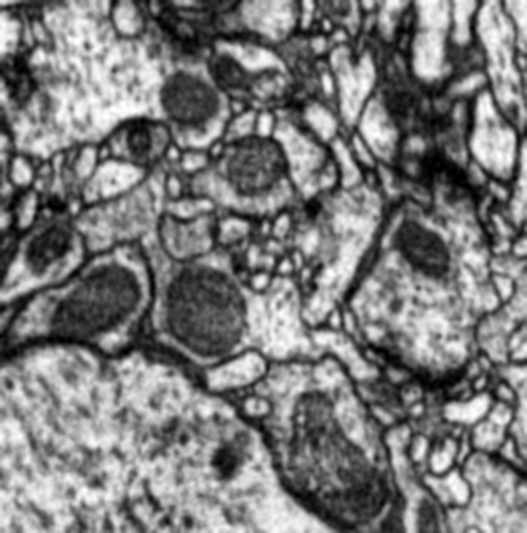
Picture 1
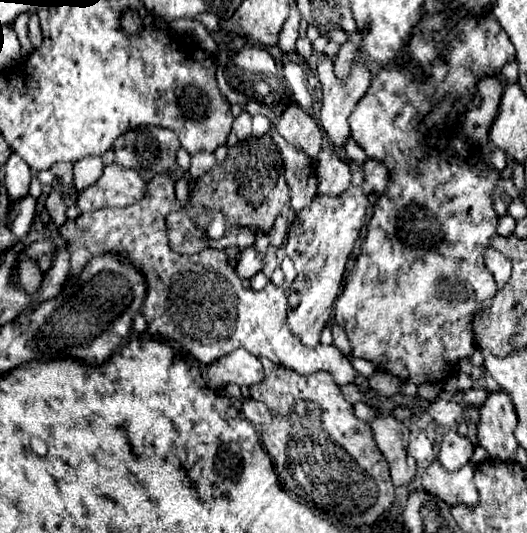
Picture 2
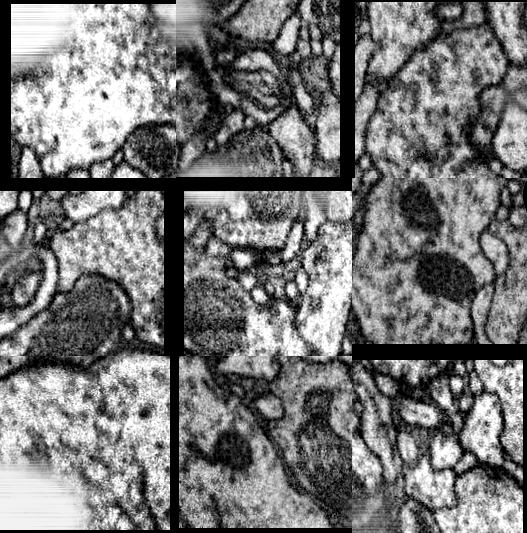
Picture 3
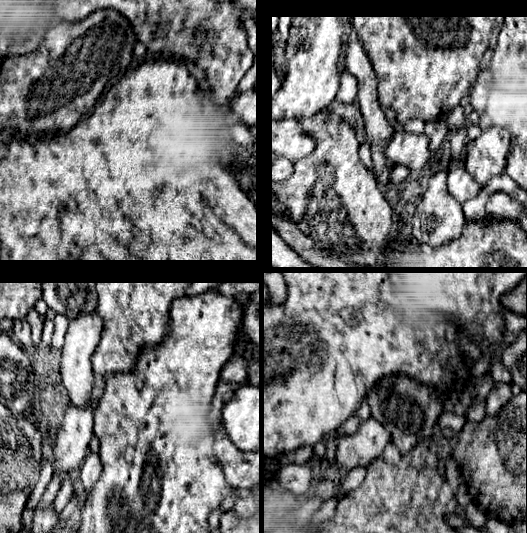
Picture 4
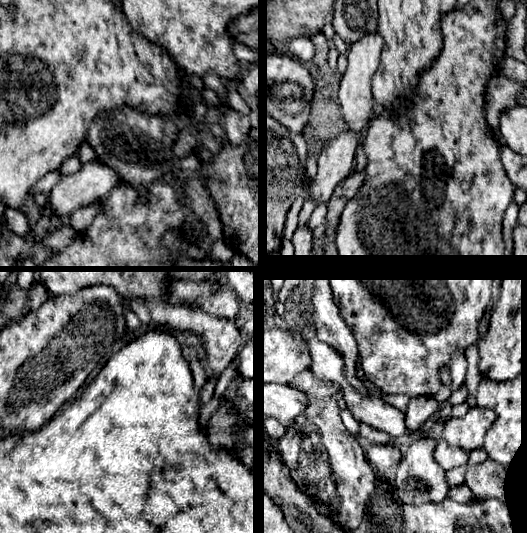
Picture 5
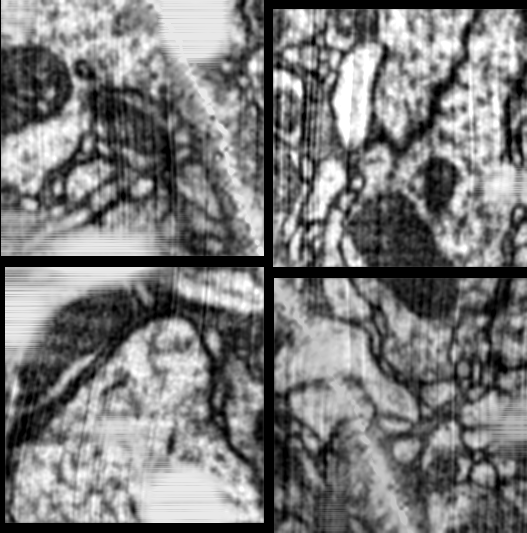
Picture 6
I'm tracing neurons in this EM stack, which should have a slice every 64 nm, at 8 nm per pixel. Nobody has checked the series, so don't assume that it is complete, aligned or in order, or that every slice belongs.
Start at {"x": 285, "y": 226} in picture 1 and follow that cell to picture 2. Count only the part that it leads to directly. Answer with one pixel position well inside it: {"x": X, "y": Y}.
{"x": 277, "y": 237}

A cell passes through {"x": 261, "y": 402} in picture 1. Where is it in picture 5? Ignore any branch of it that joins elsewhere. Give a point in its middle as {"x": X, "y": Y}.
{"x": 276, "y": 430}

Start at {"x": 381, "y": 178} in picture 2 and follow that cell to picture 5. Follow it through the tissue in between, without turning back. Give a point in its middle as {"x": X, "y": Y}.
{"x": 354, "y": 182}

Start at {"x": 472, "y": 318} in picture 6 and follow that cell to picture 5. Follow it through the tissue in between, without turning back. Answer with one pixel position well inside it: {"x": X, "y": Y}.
{"x": 459, "y": 365}

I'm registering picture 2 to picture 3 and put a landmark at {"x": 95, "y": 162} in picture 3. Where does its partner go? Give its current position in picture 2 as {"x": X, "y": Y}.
{"x": 83, "y": 163}

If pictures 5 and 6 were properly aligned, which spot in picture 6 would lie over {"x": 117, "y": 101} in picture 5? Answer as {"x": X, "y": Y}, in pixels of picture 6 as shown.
{"x": 130, "y": 93}

